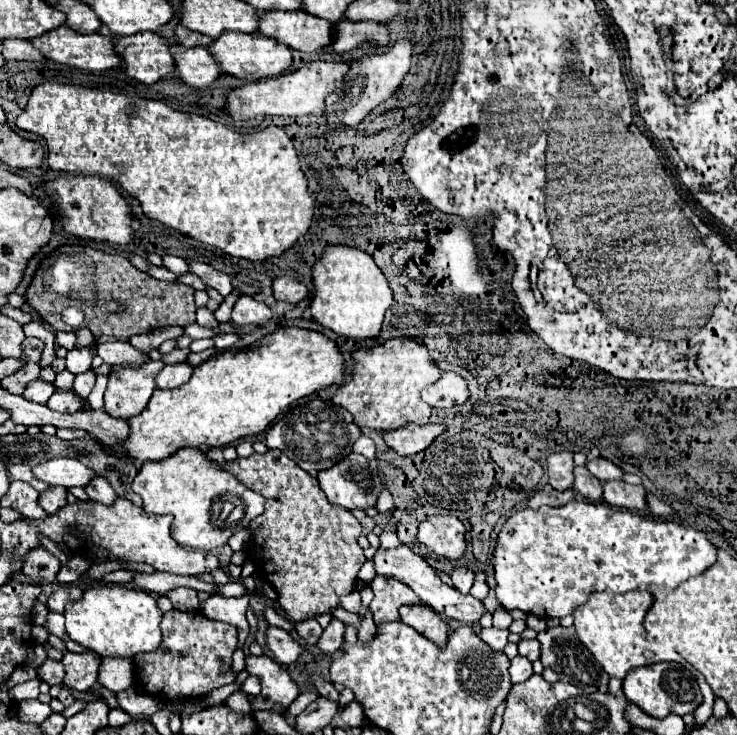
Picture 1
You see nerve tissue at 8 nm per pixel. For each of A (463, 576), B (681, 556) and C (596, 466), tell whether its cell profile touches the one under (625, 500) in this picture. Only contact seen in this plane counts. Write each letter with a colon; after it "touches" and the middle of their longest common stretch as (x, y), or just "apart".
A: apart
B: touches (624, 509)
C: touches (612, 480)

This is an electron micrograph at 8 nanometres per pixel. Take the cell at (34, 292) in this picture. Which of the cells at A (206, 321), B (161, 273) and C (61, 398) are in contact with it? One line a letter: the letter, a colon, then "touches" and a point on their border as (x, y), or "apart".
A: touches (195, 314)
B: touches (159, 279)
C: apart

